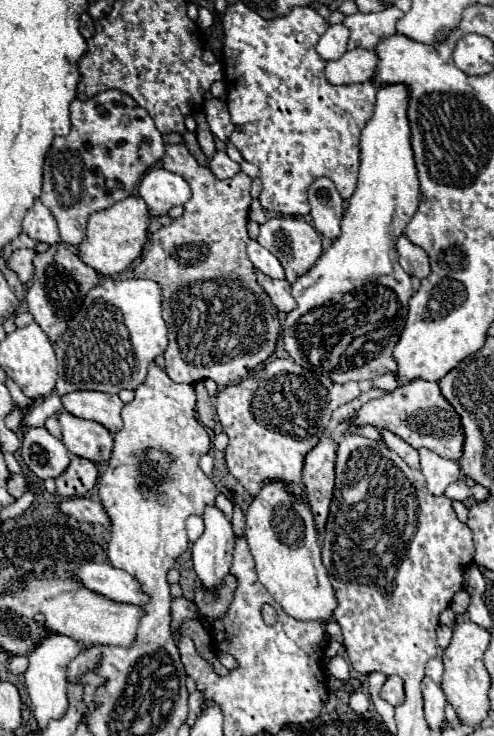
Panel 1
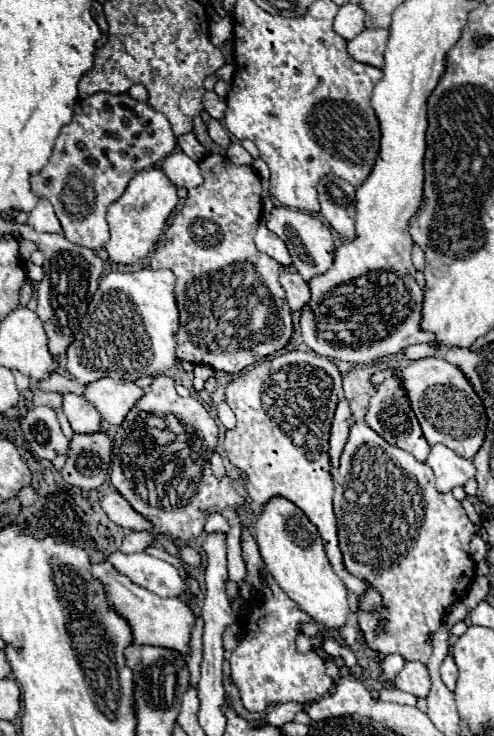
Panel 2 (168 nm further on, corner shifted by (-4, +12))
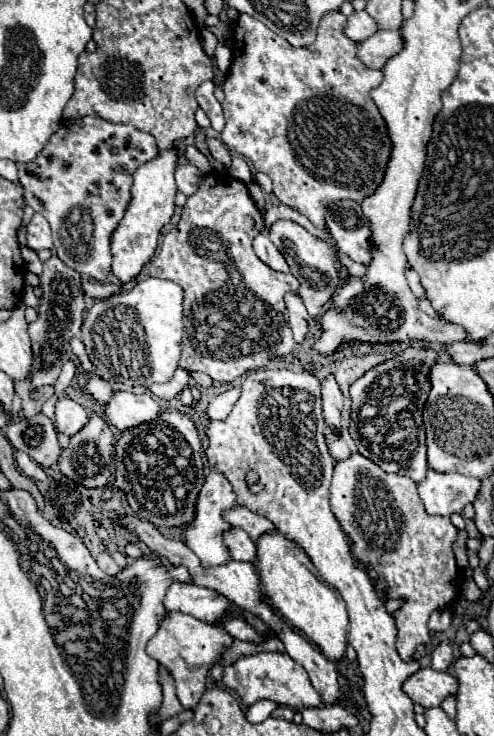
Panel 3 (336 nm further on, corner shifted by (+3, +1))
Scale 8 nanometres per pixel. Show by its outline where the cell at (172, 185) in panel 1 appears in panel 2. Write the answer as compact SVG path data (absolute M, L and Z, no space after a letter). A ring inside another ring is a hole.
M172 152L160 164L160 170L168 176L168 180L176 188L192 190L202 184L202 174L198 170L198 162L186 156L184 152Z

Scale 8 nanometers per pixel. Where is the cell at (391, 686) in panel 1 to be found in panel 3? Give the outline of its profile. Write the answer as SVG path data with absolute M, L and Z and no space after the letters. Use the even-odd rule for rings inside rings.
M431 667L421 669L415 675L411 675L403 687L403 691L415 703L423 705L425 709L439 707L445 697L457 695L457 689L459 689L459 683L453 675L443 673L443 671L435 671Z

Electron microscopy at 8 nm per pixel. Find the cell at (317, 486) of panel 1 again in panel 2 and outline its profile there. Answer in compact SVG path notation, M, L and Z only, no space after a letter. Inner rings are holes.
M346 398L338 400L338 408L332 420L332 428L330 428L330 472L336 472L338 468L338 458L342 454L342 448L348 440L348 418L350 418L350 406Z

